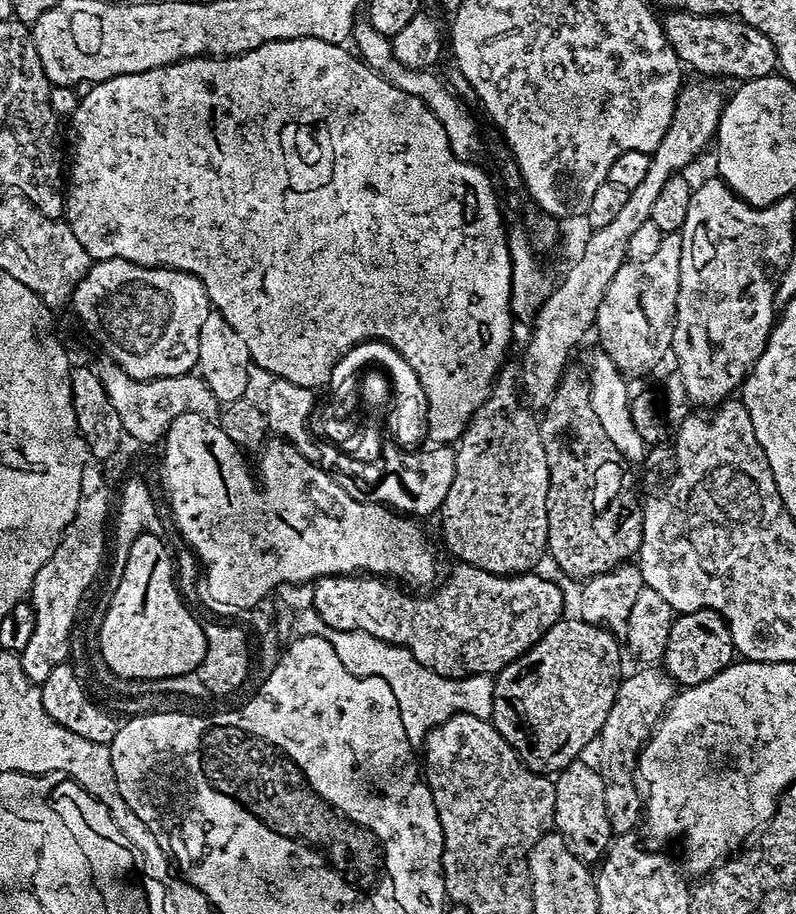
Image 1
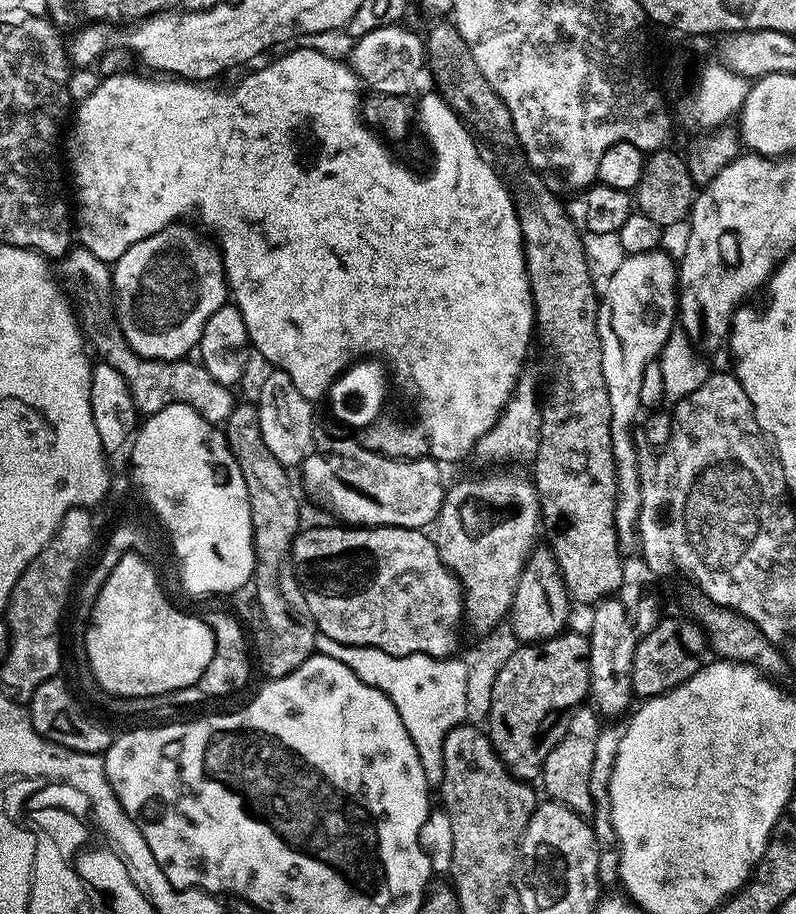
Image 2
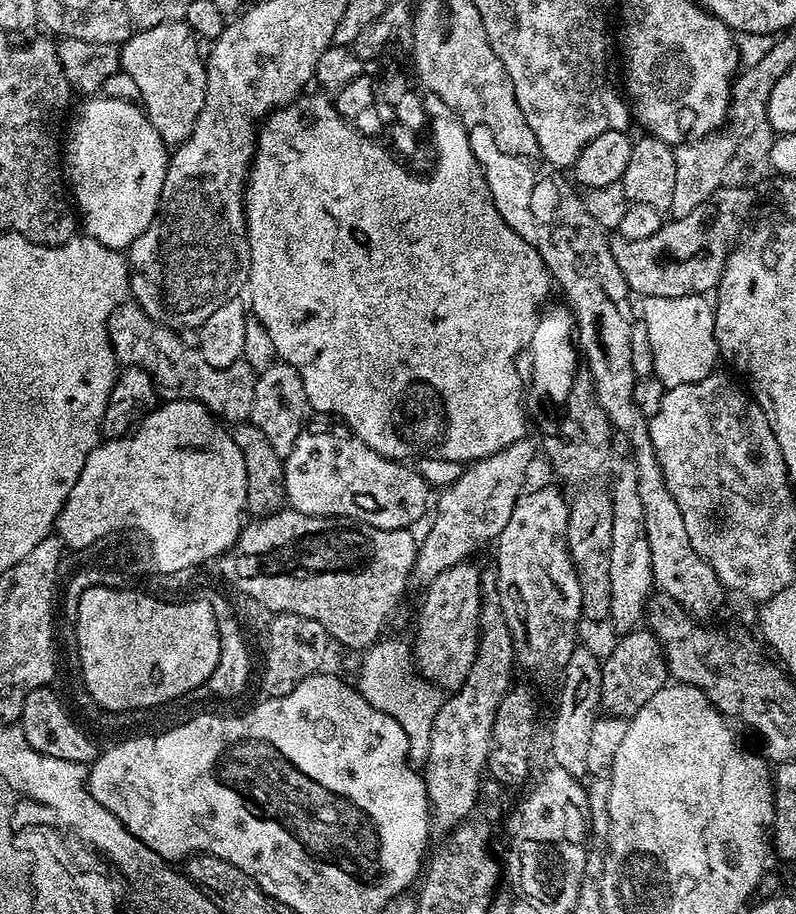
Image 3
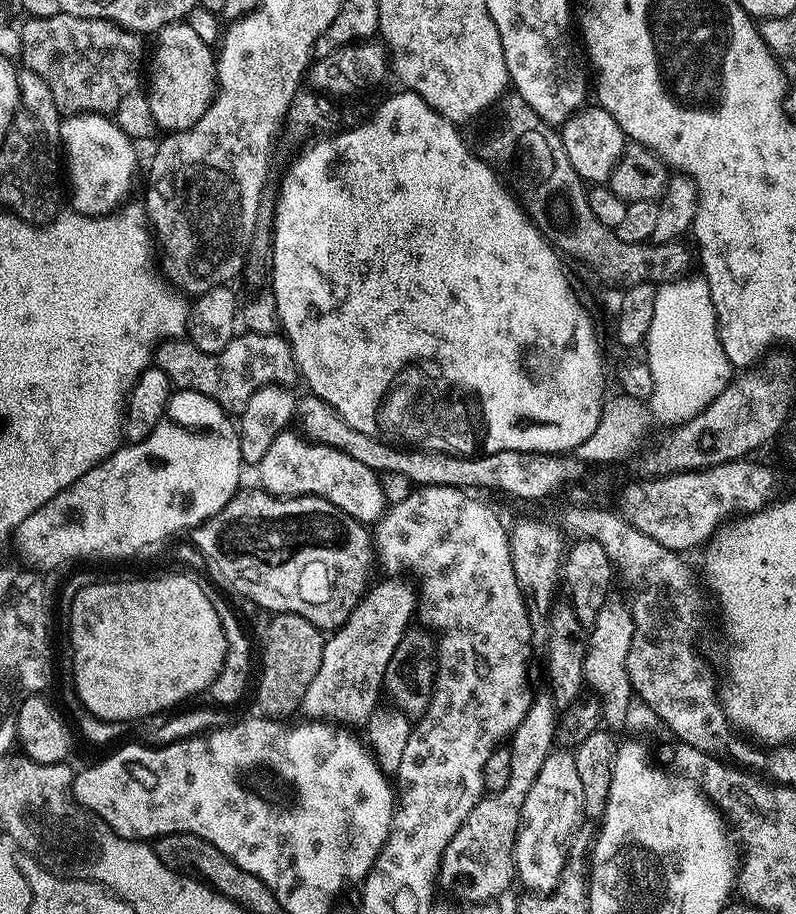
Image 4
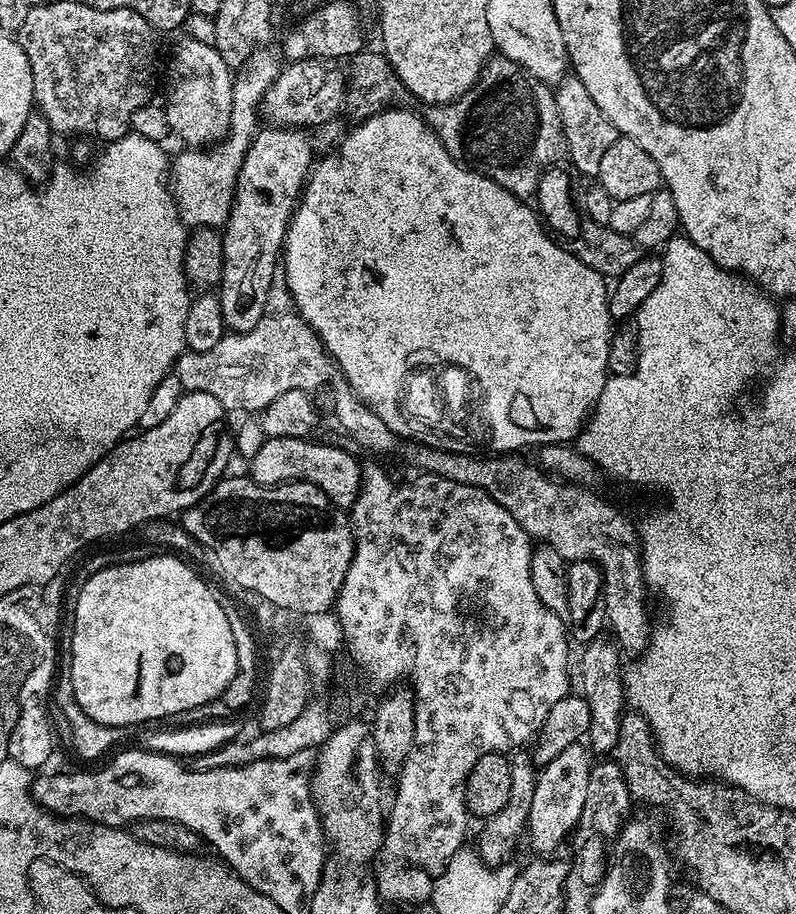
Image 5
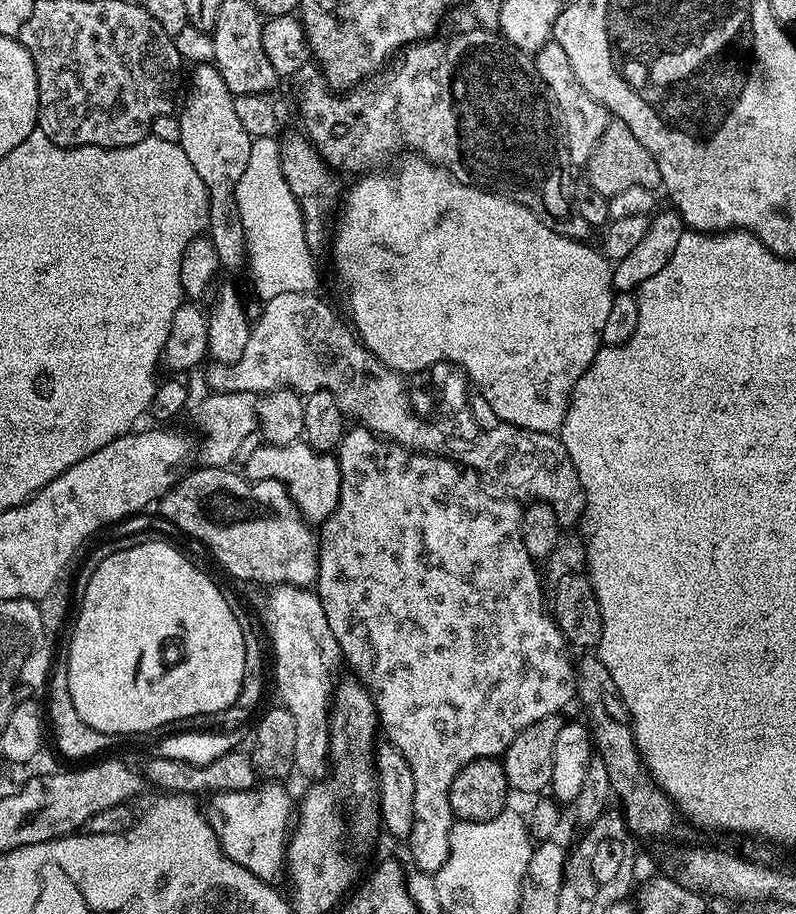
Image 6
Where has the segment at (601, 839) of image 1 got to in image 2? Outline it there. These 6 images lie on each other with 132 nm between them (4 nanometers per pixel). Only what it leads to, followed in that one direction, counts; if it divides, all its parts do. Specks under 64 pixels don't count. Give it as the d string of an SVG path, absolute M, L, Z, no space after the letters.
M581 706L569 715L568 729L562 734L562 742L546 754L546 762L542 773L542 785L547 795L559 804L565 804L571 812L585 818L593 815L593 802L590 794L591 762L594 759L594 746L597 743L602 727L601 717L595 707Z

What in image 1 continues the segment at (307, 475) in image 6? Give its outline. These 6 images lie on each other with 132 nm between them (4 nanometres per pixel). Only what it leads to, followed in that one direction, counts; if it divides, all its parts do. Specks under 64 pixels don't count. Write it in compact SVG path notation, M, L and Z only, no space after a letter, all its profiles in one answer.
M432 446L429 452L423 450L408 450L403 453L401 460L396 460L392 468L384 468L380 476L372 480L372 485L367 488L364 484L352 484L348 475L352 472L354 461L347 452L339 447L325 451L322 456L322 467L346 494L357 498L367 497L373 504L383 504L384 507L393 509L405 516L421 518L439 513L446 493L450 491L450 482L454 482L454 462L456 461L456 448L452 446Z

